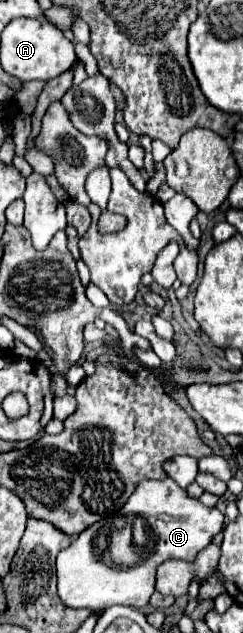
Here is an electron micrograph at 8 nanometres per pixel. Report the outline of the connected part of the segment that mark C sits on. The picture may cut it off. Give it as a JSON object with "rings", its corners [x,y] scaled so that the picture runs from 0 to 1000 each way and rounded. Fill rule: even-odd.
{"rings":[[[601,758],[576,761],[560,777],[527,787],[519,799],[444,825],[420,828],[420,847],[395,840],[395,828],[321,844],[296,859],[255,869],[230,882],[239,904],[239,942],[280,961],[370,961],[387,970],[420,970],[436,961],[469,954],[601,961],[617,954],[617,942],[634,935],[642,919],[642,894],[683,885],[757,885],[798,888],[807,878],[872,856],[881,844],[905,844],[922,834],[922,812],[897,803],[848,803],[823,790],[790,790],[765,774],[724,768],[716,758]],[[395,847],[412,847],[412,869]]]}

